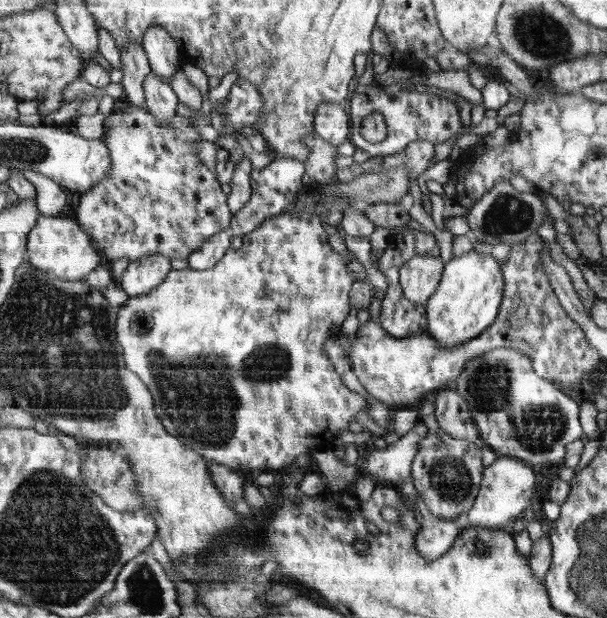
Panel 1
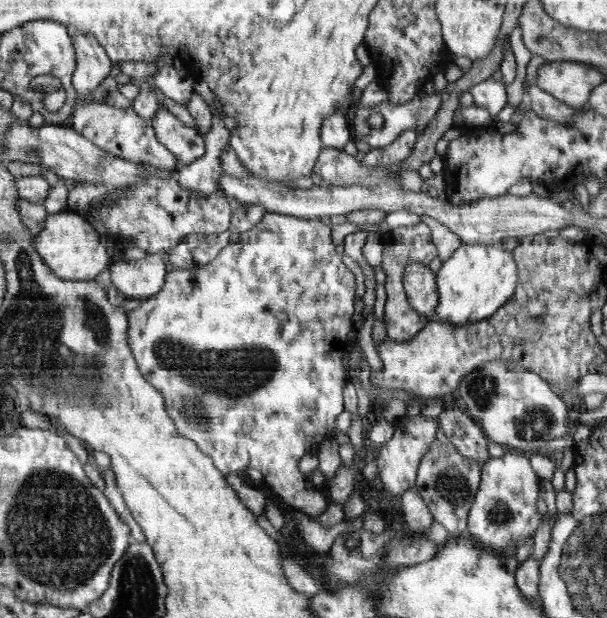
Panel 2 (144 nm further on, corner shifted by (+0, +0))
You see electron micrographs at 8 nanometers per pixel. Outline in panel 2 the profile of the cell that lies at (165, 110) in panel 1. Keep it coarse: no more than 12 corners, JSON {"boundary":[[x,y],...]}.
{"boundary":[[159,100],[153,126],[183,166],[207,154],[207,140]]}

